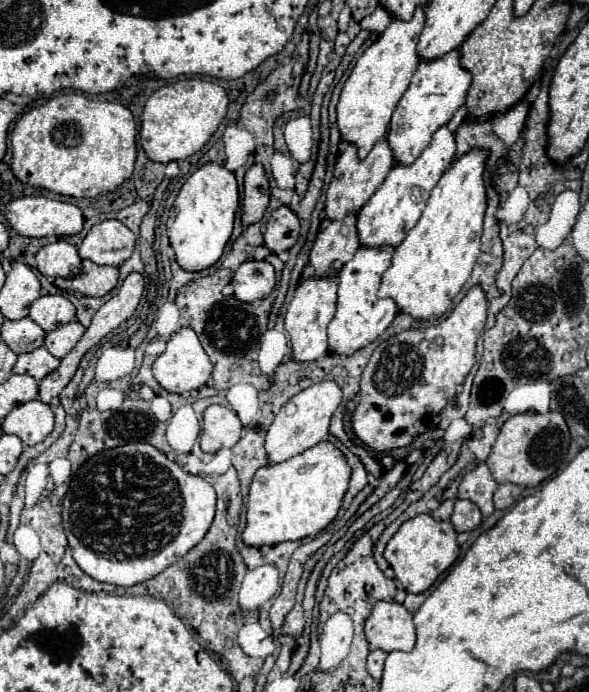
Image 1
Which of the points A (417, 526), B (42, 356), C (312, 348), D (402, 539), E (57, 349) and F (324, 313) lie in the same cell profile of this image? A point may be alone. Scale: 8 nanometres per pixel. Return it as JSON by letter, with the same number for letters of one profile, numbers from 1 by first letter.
{"A":1,"B":2,"C":3,"D":1,"E":4,"F":3}

